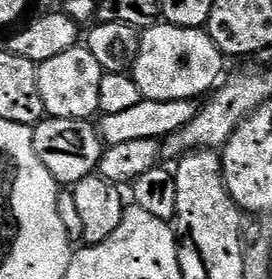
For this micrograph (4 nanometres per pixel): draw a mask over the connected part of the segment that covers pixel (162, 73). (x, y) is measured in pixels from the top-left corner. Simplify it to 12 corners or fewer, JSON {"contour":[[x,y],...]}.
{"contour":[[204,28],[140,32],[143,99],[196,100],[224,63]]}

